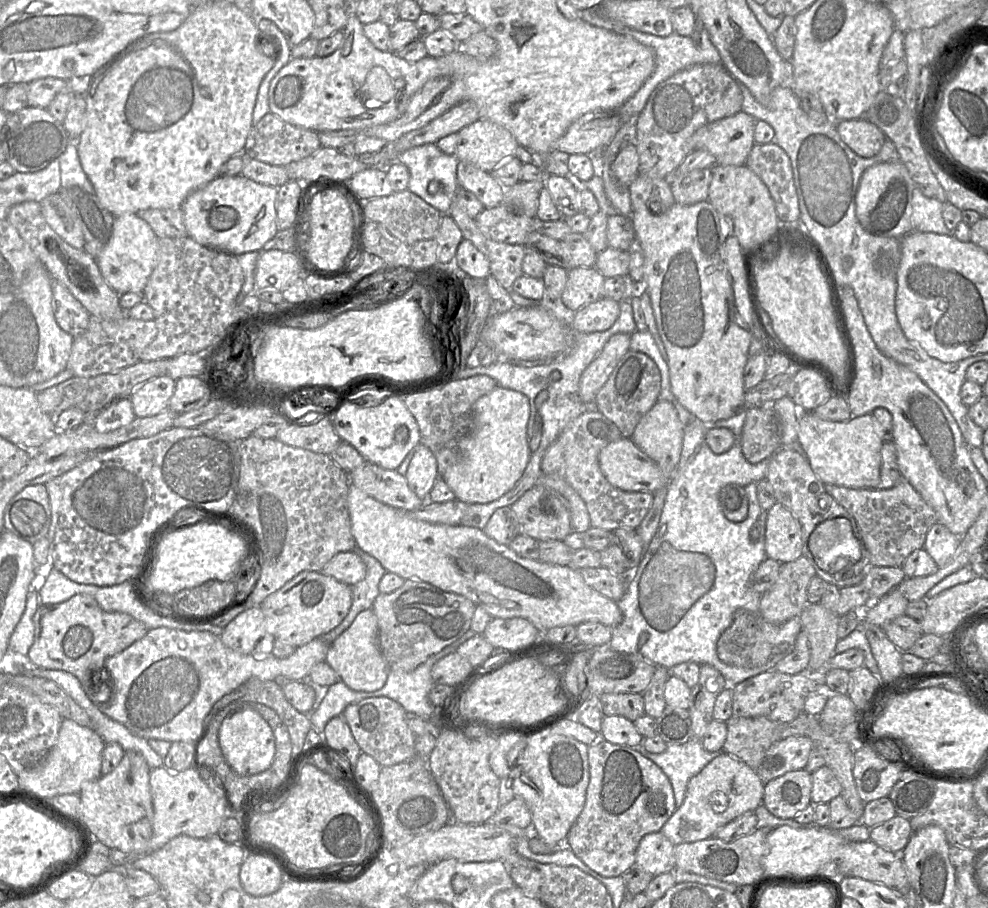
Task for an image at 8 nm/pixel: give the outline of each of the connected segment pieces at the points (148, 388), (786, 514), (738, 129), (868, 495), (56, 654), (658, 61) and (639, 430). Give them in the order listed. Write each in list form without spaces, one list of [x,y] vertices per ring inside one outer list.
[[[163,374],[137,387],[130,396],[136,417],[155,416],[168,409],[175,383],[174,379]]]
[[[778,502],[767,511],[765,551],[768,558],[781,564],[803,555],[801,526],[794,515]]]
[[[740,111],[730,117],[705,124],[693,134],[693,149],[712,153],[717,165],[741,166],[755,145],[756,120]]]
[[[904,477],[890,489],[857,489],[833,484],[825,484],[825,488],[854,517],[870,556],[870,566],[902,567],[913,551],[924,547],[929,529],[937,523],[935,511]]]
[[[76,594],[57,604],[40,603],[33,624],[34,641],[27,654],[29,659],[38,667],[62,670],[77,677],[95,705],[100,705],[96,693],[102,691],[97,691],[97,677],[91,674],[91,669],[103,668],[107,658],[122,652],[148,632],[142,622],[129,614],[103,610],[88,594]]]
[[[598,7],[597,9],[586,9],[580,12],[581,12],[580,18],[584,19],[586,22],[590,23],[591,25],[605,28],[619,34],[631,36],[639,43],[649,47],[654,53],[655,69],[653,73],[644,82],[641,88],[630,99],[628,99],[616,112],[619,113],[621,116],[623,116],[623,118],[625,118],[625,122],[628,121],[630,118],[636,118],[637,115],[644,109],[652,91],[661,82],[670,78],[677,72],[682,71],[696,64],[707,64],[707,63],[722,64],[720,54],[718,50],[715,48],[715,46],[713,45],[713,43],[711,42],[709,33],[704,25],[703,25],[703,29],[699,31],[700,45],[698,46],[691,38],[691,35],[681,36],[674,31],[672,34],[670,34],[667,37],[659,37],[653,34],[634,30],[632,28],[629,28],[625,25],[622,25],[604,16],[600,11],[600,7]]]
[[[662,400],[657,401],[640,419],[631,438],[641,451],[658,464],[669,482],[680,460],[684,428],[674,405]]]

